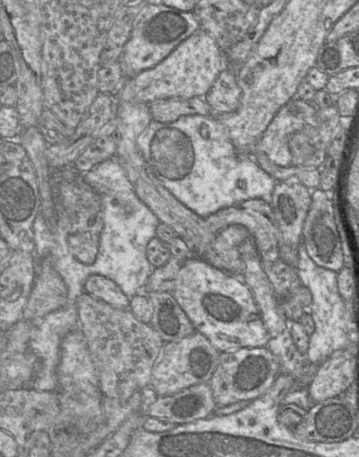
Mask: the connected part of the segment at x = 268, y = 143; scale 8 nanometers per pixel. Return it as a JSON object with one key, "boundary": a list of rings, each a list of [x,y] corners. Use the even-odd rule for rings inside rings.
{"boundary":[[[287,103],[277,112],[262,134],[257,149],[264,152],[274,164],[288,167],[292,165],[288,146],[290,135],[304,127],[305,122],[294,115]]]}

